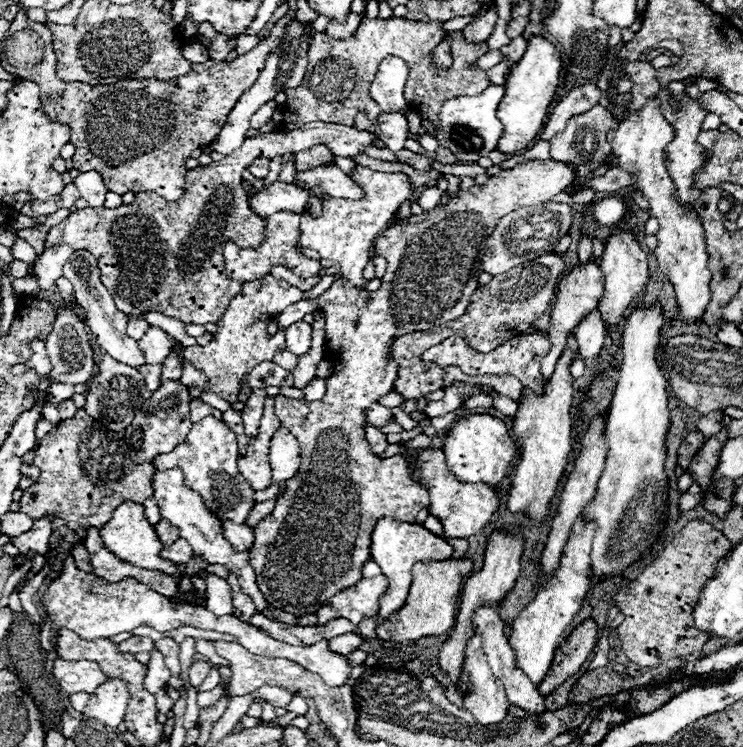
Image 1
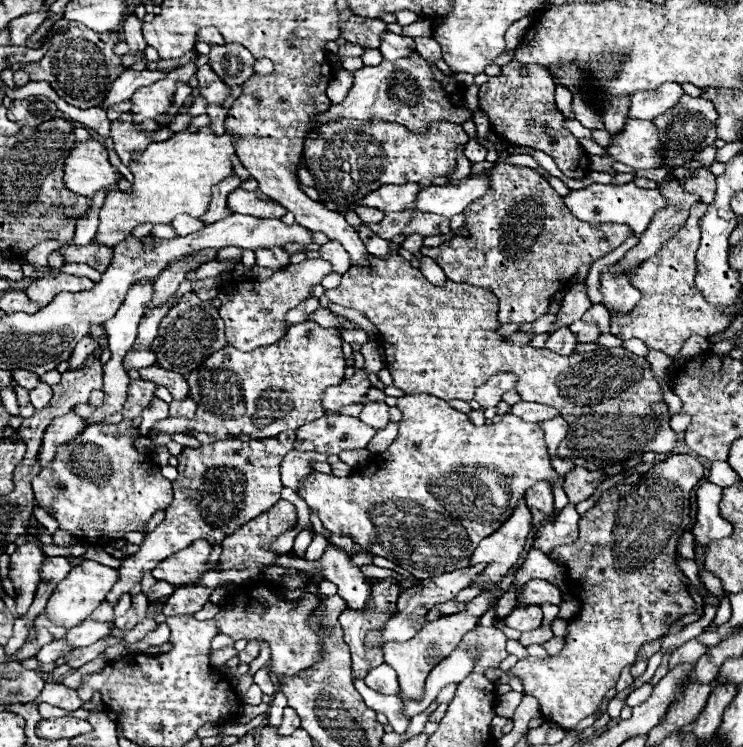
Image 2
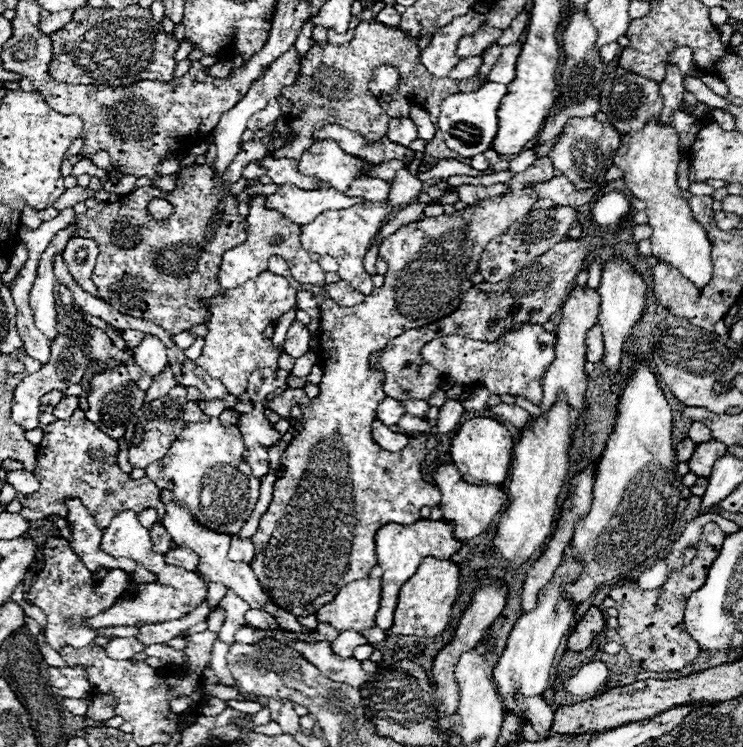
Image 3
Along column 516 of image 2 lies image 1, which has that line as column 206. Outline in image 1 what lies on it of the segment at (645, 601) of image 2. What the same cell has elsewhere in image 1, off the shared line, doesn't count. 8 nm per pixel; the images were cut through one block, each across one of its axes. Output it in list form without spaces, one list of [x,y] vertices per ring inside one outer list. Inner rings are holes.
[[[192,662],[192,666],[190,666],[190,682],[192,682],[194,688],[200,686],[200,684],[206,680],[210,668],[212,668],[212,666],[206,664],[206,662]]]

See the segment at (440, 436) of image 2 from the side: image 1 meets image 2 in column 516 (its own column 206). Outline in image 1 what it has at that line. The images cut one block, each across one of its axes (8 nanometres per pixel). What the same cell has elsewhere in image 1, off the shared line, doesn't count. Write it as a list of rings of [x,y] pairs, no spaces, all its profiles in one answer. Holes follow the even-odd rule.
[[[210,416],[192,424],[186,442],[176,446],[176,450],[160,454],[160,458],[156,458],[156,468],[166,470],[172,466],[180,466],[182,472],[186,474],[188,486],[192,486],[192,490],[202,494],[208,508],[216,512],[220,520],[234,520],[244,524],[248,512],[254,506],[252,500],[254,490],[250,488],[248,480],[238,472],[236,462],[238,462],[238,444],[234,432],[224,422]]]

